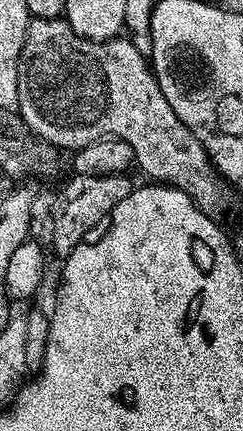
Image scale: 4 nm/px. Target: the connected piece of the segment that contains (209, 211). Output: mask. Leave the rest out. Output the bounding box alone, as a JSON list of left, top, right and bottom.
[17,18,227,217]

